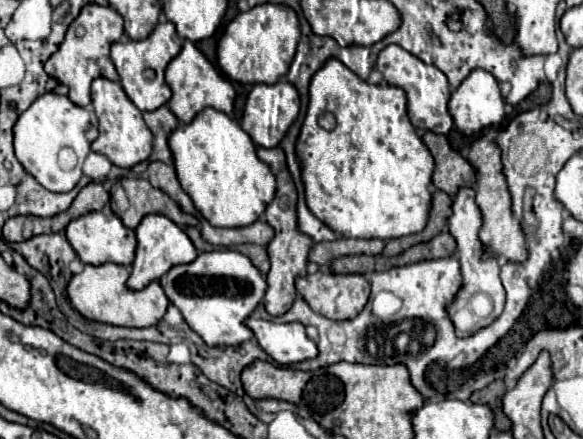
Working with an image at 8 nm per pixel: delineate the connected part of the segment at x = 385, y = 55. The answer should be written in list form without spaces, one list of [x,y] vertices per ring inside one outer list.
[[[390,44],[378,54],[376,68],[382,72],[386,83],[398,86],[406,92],[406,96],[408,96],[408,116],[410,116],[410,122],[416,128],[430,130],[430,132],[442,134],[442,136],[450,134],[450,130],[454,126],[454,120],[450,118],[450,110],[448,110],[448,100],[450,100],[448,88],[450,86],[448,86],[448,78],[436,66],[425,64],[420,58],[406,52],[398,44]]]

